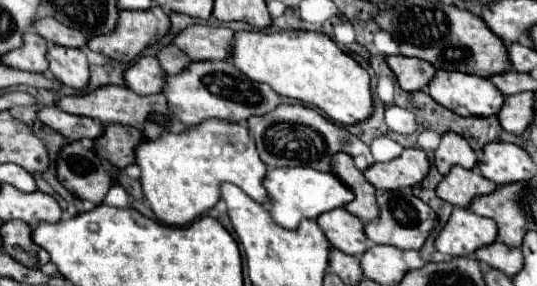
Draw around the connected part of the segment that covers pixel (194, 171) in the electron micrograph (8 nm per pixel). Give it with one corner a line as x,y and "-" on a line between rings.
204,120
180,134
164,132
156,140
144,140
136,146
136,164
140,166
140,184
144,198
162,224
184,226
220,200
218,186
222,182
236,184
256,202
266,202
262,178
264,162
256,152
256,144
248,128
230,120

